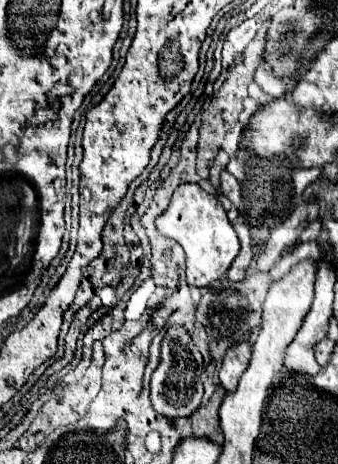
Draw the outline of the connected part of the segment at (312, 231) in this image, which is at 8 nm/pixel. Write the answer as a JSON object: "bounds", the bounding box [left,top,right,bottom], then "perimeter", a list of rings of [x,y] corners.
{"bounds":[300,218,322,242],"perimeter":[[[316,218],[316,220],[312,220],[312,224],[308,224],[308,226],[304,228],[304,232],[302,232],[300,240],[302,240],[302,242],[308,242],[308,240],[318,240],[320,232],[322,232],[322,224],[320,224],[320,222],[318,222],[318,218]]]}

